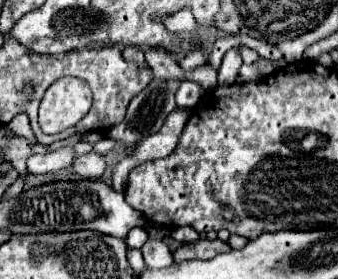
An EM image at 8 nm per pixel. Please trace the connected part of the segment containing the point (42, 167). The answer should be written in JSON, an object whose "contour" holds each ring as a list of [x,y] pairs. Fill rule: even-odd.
{"contour":[[[61,147],[49,155],[29,155],[27,157],[27,171],[33,175],[55,173],[63,167],[69,167],[77,158],[73,147]]]}

